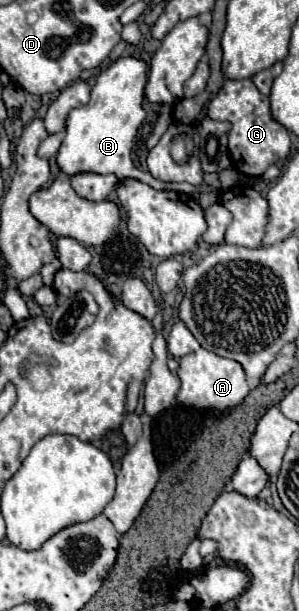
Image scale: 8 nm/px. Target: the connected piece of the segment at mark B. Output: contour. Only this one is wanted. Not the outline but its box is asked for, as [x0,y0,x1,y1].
[56,57,196,195]

